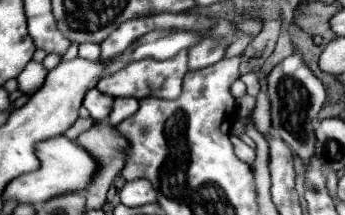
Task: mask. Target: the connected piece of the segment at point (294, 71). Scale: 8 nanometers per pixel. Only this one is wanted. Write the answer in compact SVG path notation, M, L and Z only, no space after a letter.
M295 52L271 70L267 82L269 82L269 96L271 96L273 128L287 142L287 146L293 150L295 156L299 156L303 160L311 160L313 148L315 148L313 124L325 102L325 88L323 88L321 80L303 62L301 54Z

